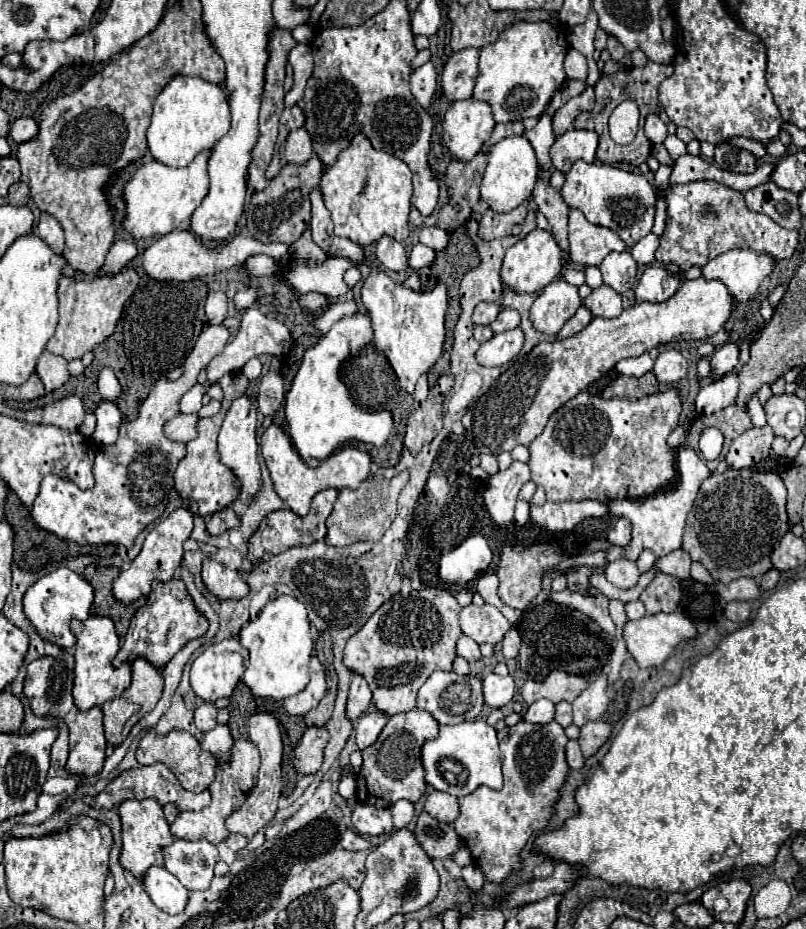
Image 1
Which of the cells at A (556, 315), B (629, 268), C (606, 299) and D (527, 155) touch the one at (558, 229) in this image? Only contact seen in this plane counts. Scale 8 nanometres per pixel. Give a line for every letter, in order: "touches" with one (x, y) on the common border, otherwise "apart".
A: apart
B: apart
C: apart
D: touches (535, 184)

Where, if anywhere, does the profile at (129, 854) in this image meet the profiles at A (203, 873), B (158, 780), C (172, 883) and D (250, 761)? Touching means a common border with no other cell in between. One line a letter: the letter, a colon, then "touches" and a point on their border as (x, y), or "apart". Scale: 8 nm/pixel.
A: touches (163, 849)
B: touches (141, 799)
C: touches (149, 867)
D: touches (171, 831)

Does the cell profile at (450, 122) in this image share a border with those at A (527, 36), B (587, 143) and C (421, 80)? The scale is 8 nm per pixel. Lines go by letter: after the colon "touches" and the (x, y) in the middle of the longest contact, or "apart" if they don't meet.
A: touches (488, 105)
B: apart
C: apart

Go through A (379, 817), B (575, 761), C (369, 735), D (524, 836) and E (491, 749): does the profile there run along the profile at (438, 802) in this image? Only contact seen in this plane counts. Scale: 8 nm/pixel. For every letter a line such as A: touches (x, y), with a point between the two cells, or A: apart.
A: apart
B: apart
C: apart
D: touches (459, 811)
E: touches (447, 792)

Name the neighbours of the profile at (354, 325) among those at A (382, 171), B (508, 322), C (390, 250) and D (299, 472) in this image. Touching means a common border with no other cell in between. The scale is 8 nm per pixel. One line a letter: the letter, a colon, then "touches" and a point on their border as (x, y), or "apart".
A: apart
B: apart
C: apart
D: touches (294, 446)

